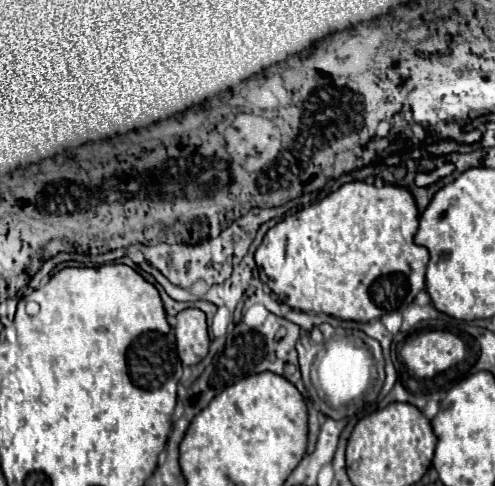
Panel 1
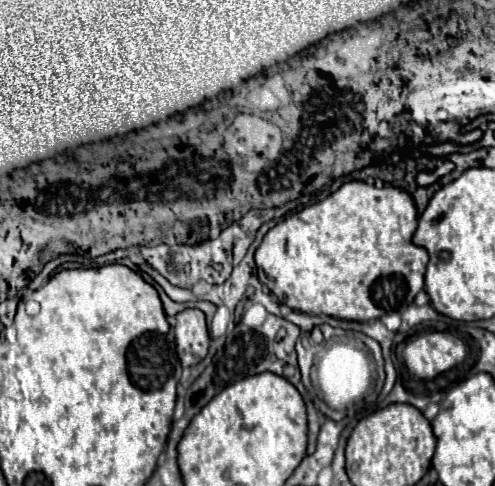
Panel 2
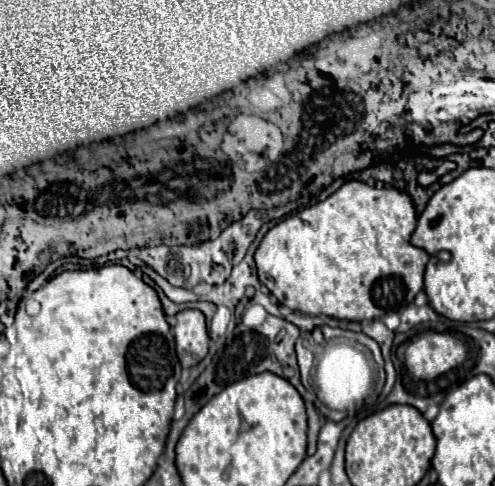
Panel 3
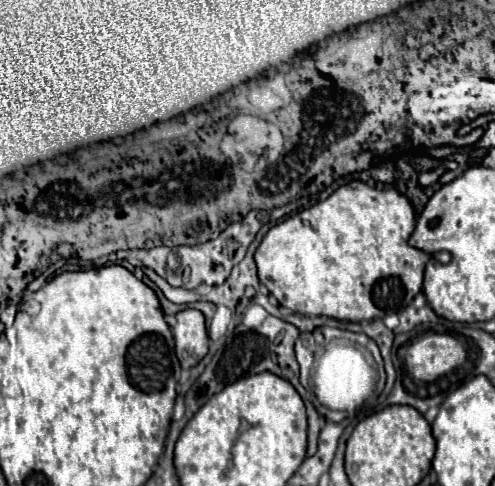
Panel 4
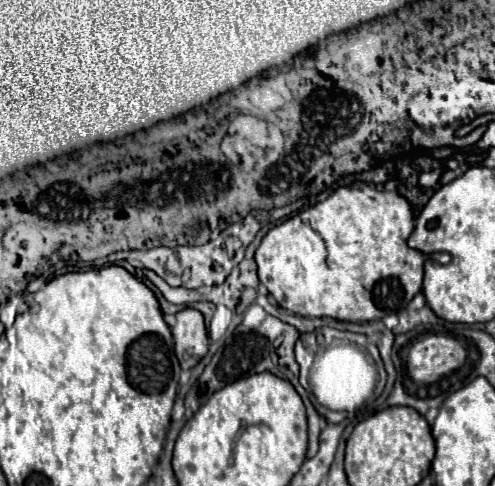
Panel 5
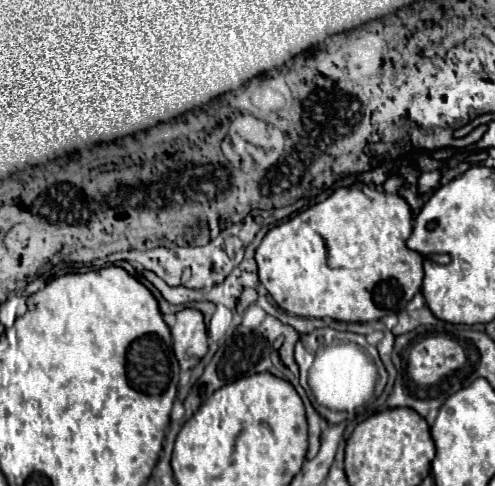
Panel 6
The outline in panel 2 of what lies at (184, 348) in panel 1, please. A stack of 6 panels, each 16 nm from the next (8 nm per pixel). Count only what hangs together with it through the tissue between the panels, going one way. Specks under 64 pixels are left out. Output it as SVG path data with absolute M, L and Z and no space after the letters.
M188 308L178 312L176 320L178 322L174 326L174 336L182 368L196 366L208 354L210 336L206 330L206 318L200 310Z

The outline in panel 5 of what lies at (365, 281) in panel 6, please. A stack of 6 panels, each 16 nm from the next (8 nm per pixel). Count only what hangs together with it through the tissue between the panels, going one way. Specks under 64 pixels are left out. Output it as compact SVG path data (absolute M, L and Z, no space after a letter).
M354 182L352 186L344 186L344 188L338 188L334 194L330 194L324 202L318 202L316 206L296 214L294 218L274 226L266 236L264 240L260 242L258 250L256 250L256 264L258 264L258 276L260 276L260 282L268 288L268 292L274 296L274 300L278 302L280 308L292 312L292 314L298 314L298 316L306 316L306 318L322 318L322 316L328 316L328 318L334 318L334 320L344 320L344 322L370 322L370 320L380 320L388 314L396 314L400 310L406 308L406 304L420 292L422 288L422 276L424 276L424 260L426 256L408 248L406 240L408 236L412 234L412 228L414 228L414 218L412 218L412 208L410 204L406 202L404 196L400 196L398 192L386 192L386 190L376 190L364 182Z

